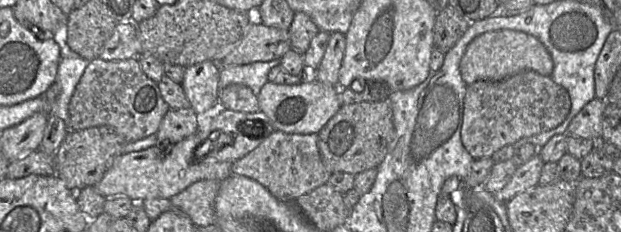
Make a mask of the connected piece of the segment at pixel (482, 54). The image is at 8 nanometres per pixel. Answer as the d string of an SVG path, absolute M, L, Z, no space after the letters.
M504 29L486 32L473 39L461 59L460 73L463 81L470 85L477 81L501 81L525 70L550 76L553 66L550 53L536 37L521 31Z

